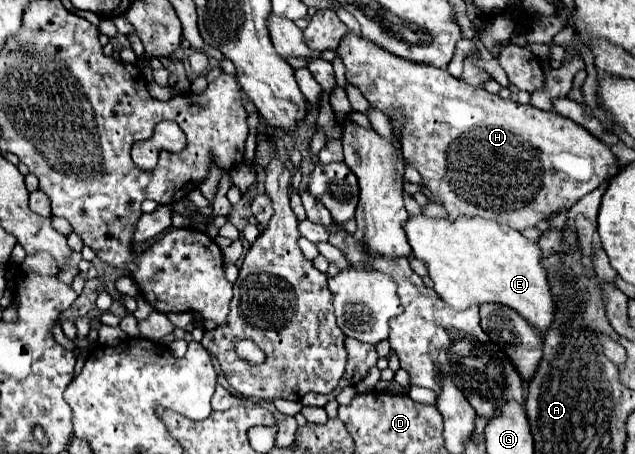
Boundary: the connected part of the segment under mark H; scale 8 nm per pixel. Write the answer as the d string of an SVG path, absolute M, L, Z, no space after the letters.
M354 31L344 35L338 53L346 65L346 79L362 91L372 107L380 109L384 115L402 113L402 155L406 163L420 171L424 185L434 195L432 201L442 205L448 217L480 215L522 231L534 227L548 217L548 213L556 213L556 209L572 207L578 199L600 187L608 171L616 167L616 157L610 147L568 117L510 99L504 101L482 87L454 79L446 69L412 63L390 51L384 53L380 45Z

